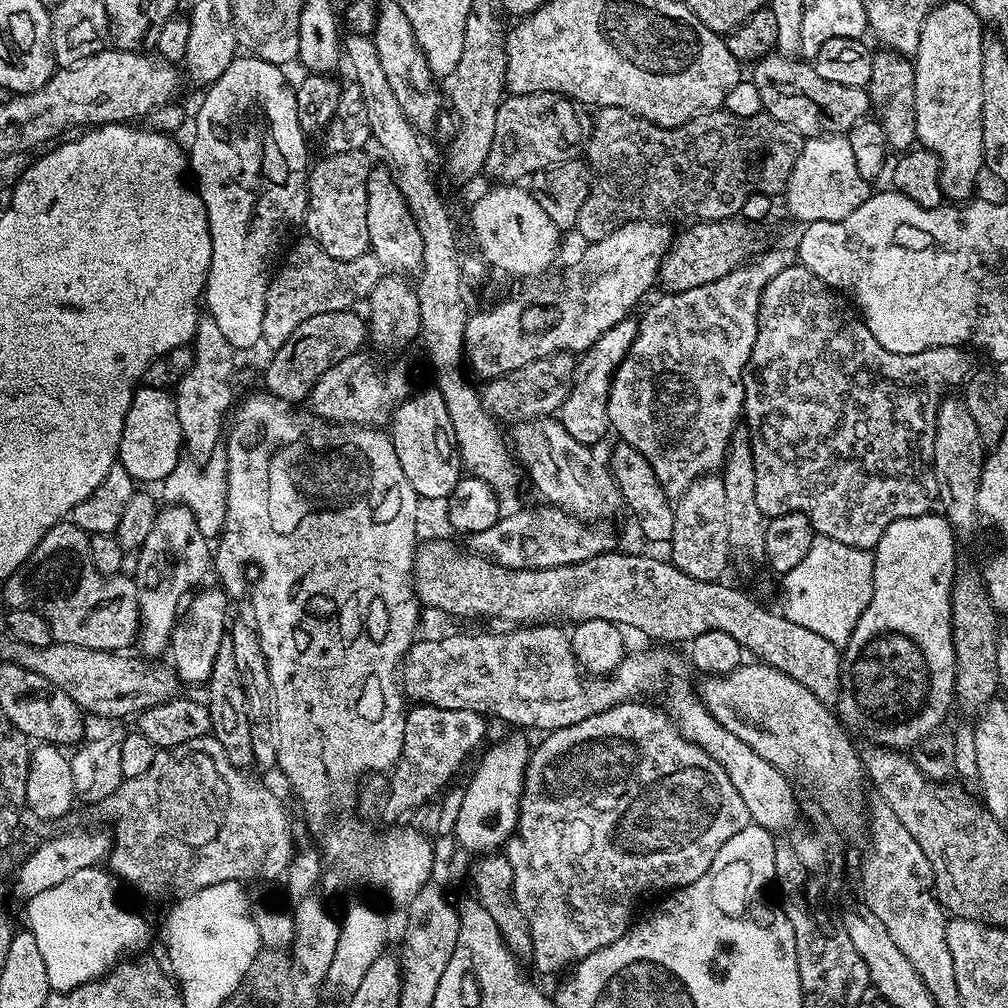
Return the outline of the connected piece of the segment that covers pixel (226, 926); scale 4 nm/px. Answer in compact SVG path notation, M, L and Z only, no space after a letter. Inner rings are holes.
M222 882L208 886L181 900L175 901L168 908L166 915L170 922L176 924L176 962L206 962L206 980L210 980L210 994L216 994L216 1002L222 998L230 999L238 990L242 978L250 970L252 964L257 963L256 956L262 951L260 935L253 909L248 909L248 896L244 893L245 885L237 882Z

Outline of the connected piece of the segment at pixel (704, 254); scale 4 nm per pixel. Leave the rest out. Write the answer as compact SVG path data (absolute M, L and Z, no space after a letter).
M743 219L709 220L696 222L684 233L677 235L672 246L664 255L658 273L659 287L664 287L665 293L685 292L694 290L703 284L714 282L749 259L748 251L752 248L752 232Z

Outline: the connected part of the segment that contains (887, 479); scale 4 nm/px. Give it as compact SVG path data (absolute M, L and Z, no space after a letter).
M789 263L766 286L760 299L760 325L754 342L754 350L750 354L748 364L744 367L744 410L748 435L752 442L754 454L754 494L758 498L758 510L766 518L781 516L787 512L800 512L807 516L816 536L834 538L834 542L842 542L855 548L875 549L882 538L886 526L898 518L927 517L932 504L937 503L936 475L934 474L934 434L936 433L936 411L940 409L942 394L947 388L959 389L967 381L974 365L968 361L969 353L954 348L928 348L918 354L890 354L882 346L878 346L878 338L870 334L864 321L850 307L843 295L837 294L827 284L806 270L799 263Z

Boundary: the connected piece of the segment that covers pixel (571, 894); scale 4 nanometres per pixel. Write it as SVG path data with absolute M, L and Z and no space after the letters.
M633 702L631 704L619 704L610 710L606 710L597 716L578 722L574 726L566 726L560 728L556 732L547 733L543 737L544 740L540 745L531 749L528 757L528 770L524 775L524 793L520 795L520 813L518 814L518 822L516 823L516 831L506 845L506 855L510 862L510 870L514 876L512 886L512 893L514 894L514 902L518 902L518 910L522 910L522 914L526 916L526 922L530 928L530 938L532 939L532 955L530 957L531 963L536 963L536 968L542 975L548 976L551 972L560 972L571 969L573 966L580 963L590 954L594 954L614 943L618 938L622 938L625 932L632 927L634 917L632 915L636 912L636 907L643 902L644 896L648 896L651 892L660 892L659 894L668 894L677 888L684 888L688 884L694 883L698 878L702 878L702 874L706 874L706 870L710 870L710 862L714 862L714 854L718 854L718 850L722 850L722 846L732 844L735 841L735 836L743 830L744 827L749 827L750 821L748 819L748 811L746 810L746 802L742 802L742 798L738 794L738 790L734 790L734 782L730 782L730 778L726 778L726 770L722 770L722 766L718 766L718 762L711 760L701 748L696 744L691 744L684 735L677 730L675 724L671 723L669 717L663 711L655 712L648 702Z

